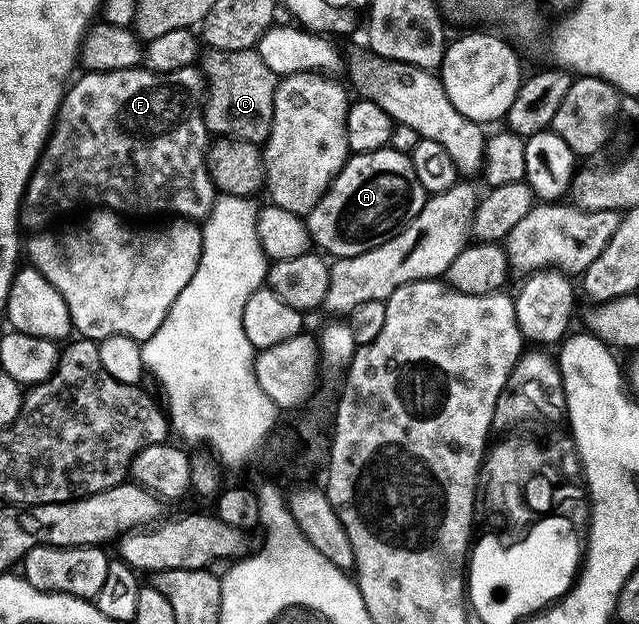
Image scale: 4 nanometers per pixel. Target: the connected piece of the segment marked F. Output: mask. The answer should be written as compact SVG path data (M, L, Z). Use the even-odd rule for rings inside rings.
M140 66L137 68L126 68L125 70L117 70L116 72L89 72L84 71L82 73L83 77L79 81L76 79L74 83L70 85L63 98L63 105L59 108L59 115L55 123L55 127L52 129L51 135L47 139L47 145L43 148L42 155L39 156L39 165L36 166L34 174L31 176L30 182L27 184L27 193L23 196L23 204L19 208L19 222L24 229L28 228L28 233L39 234L47 228L55 219L58 218L62 212L71 212L74 208L87 208L87 209L103 209L110 210L116 214L128 214L127 212L132 212L135 216L155 216L158 212L176 212L176 217L186 218L191 222L203 222L206 221L207 216L210 215L211 209L215 207L215 201L217 199L217 189L215 183L211 181L211 171L207 169L207 153L209 151L209 133L207 127L205 126L205 118L203 117L203 109L205 107L205 93L208 91L209 84L205 79L205 76L198 67L192 66L189 68L182 68L181 70L173 70L172 72L153 72L148 70L146 67Z

